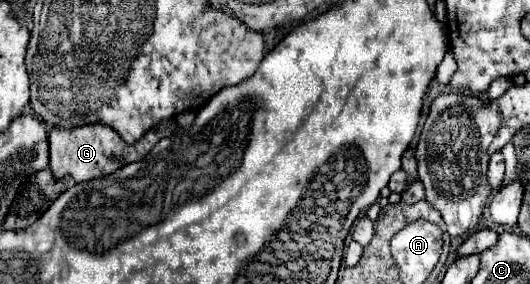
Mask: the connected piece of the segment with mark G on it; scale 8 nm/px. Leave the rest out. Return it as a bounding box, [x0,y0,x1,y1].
[49,124,175,182]

